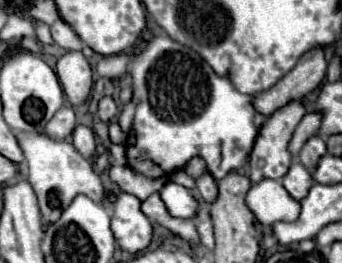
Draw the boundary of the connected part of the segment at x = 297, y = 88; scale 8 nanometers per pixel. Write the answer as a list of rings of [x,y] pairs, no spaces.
[[[313,47],[301,55],[297,65],[283,79],[279,79],[279,83],[255,97],[255,109],[267,117],[291,99],[301,99],[303,95],[311,93],[325,79],[325,75],[325,49]]]

